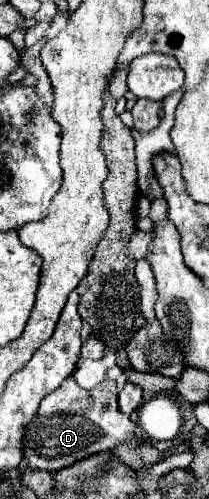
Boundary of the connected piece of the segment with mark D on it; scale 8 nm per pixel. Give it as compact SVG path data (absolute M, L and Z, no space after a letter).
M70 377L52 391L52 395L46 395L40 401L40 409L24 433L22 453L28 459L28 469L56 473L132 439L134 429L136 423L132 423L118 407L116 381L104 379L98 387L86 391Z

